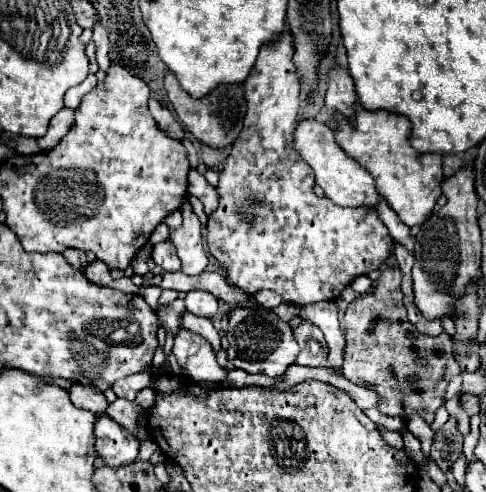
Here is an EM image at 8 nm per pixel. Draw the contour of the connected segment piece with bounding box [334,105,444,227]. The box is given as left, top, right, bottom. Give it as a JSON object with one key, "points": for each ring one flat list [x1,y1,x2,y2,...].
{"points":[[356,105,356,127,338,117,340,127,336,129,336,143,370,171,376,179,378,193,386,199,390,209,396,211,400,221,408,227,422,225,432,213,438,197,442,195,440,183,444,181,442,163,434,163,432,155,420,155,410,145,410,121,404,115,392,113,370,113,362,105]]}

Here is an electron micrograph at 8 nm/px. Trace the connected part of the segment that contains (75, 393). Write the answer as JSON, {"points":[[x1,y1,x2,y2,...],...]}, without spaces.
{"points":[[72,385,66,389,68,395,70,395,70,401,80,407,80,409,88,409,92,413,104,413,108,401,104,399,104,395,100,393,100,389,94,389,94,387,88,387,88,385]]}

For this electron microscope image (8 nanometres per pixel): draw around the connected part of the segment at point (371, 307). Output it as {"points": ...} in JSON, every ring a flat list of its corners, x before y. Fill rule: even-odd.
{"points":[[398,267,384,269,377,280,378,293,356,297,344,315,346,323,346,359,342,365,342,375,362,387,374,389,378,395,378,411,388,417,400,417,404,423,418,413,428,425,434,421,438,407,444,403,448,381,460,373,456,359,452,357,452,341,446,333,438,337,422,335,408,319,401,290,402,275]]}

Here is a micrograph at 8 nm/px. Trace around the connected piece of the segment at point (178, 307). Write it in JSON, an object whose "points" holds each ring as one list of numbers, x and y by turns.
{"points":[[176,299,170,305,160,307,158,317,162,319,166,331,180,331,180,313,182,311,184,311,184,301,182,299]]}

